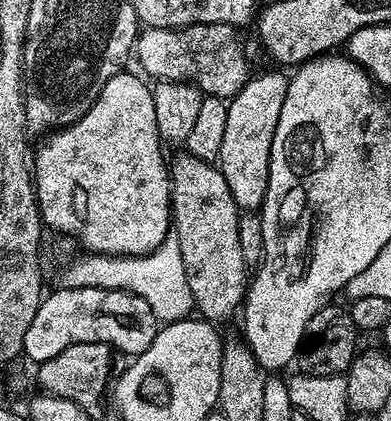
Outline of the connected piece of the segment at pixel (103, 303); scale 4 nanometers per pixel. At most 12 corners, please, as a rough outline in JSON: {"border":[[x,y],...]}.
{"border":[[46,293],[23,336],[33,364],[71,344],[136,356],[159,321],[142,296]]}

